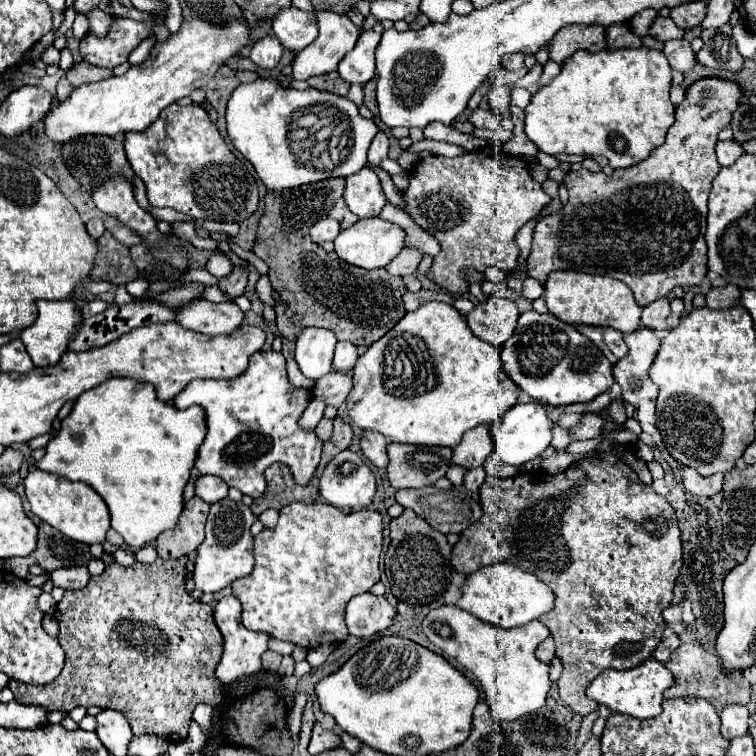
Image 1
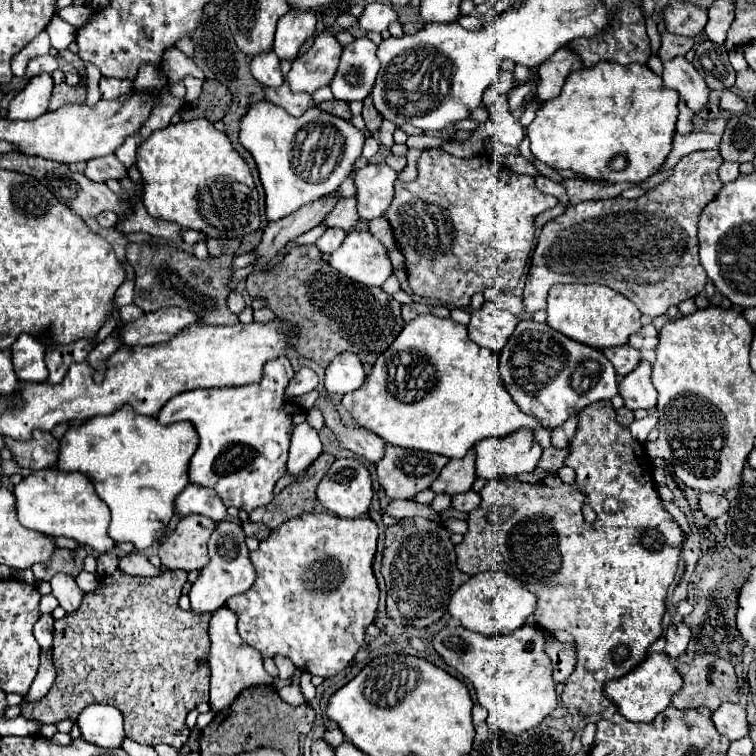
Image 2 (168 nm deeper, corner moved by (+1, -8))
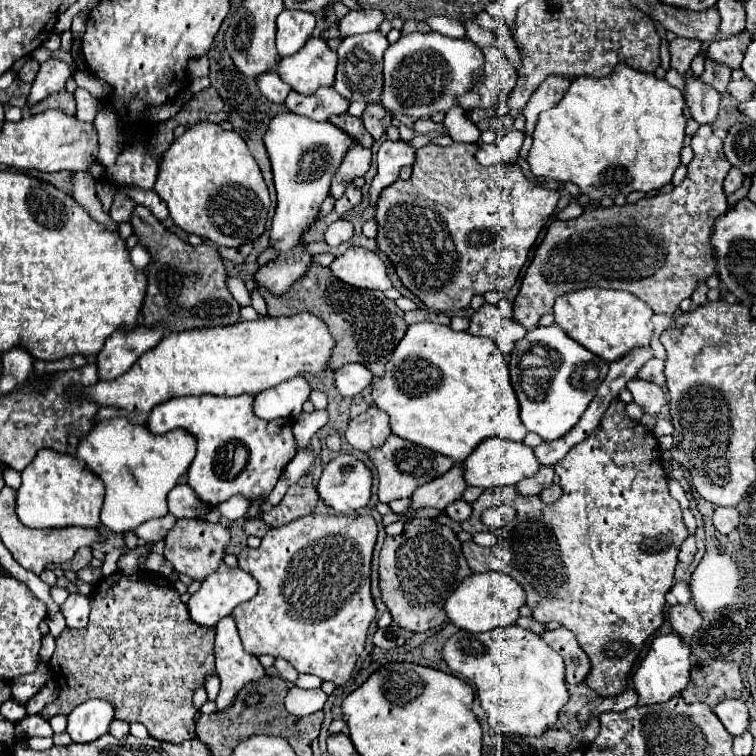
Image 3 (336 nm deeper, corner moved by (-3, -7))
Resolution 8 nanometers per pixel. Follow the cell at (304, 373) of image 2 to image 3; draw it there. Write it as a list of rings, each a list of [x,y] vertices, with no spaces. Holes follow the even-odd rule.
[[[297,375],[295,379],[287,379],[273,389],[265,389],[255,395],[255,415],[261,419],[295,419],[301,413],[303,403],[309,399],[311,385],[305,377]]]

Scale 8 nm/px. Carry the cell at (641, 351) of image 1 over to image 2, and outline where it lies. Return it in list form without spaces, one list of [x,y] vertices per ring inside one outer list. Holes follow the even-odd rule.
[[[643,360],[643,364],[639,364],[639,368],[631,374],[627,374],[621,382],[619,382],[619,394],[625,400],[625,406],[629,410],[637,410],[637,408],[645,408],[651,410],[657,406],[657,392],[651,384],[651,366],[649,362]]]

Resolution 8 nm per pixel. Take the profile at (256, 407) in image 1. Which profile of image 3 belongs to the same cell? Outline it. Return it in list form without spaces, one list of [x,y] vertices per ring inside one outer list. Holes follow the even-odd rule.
[[[185,395],[169,399],[151,411],[147,421],[149,431],[155,435],[171,429],[185,429],[197,439],[197,455],[187,471],[187,483],[209,505],[219,505],[233,495],[243,495],[249,501],[265,499],[273,491],[287,463],[297,453],[297,441],[293,435],[291,419],[265,421],[253,413],[253,395]],[[237,445],[243,445],[249,453],[241,471],[233,469],[233,457]]]

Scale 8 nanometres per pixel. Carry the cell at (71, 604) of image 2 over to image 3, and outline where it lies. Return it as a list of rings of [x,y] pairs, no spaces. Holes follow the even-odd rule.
[[[71,593],[67,597],[67,601],[61,605],[61,613],[65,615],[67,627],[75,627],[81,629],[87,625],[87,617],[89,617],[89,599],[85,595],[79,593]]]

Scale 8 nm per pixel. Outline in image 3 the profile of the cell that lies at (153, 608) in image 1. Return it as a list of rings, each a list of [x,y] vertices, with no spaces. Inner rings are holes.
[[[115,571],[97,585],[97,589],[89,595],[91,615],[87,627],[65,627],[57,637],[57,649],[49,659],[49,667],[53,673],[53,681],[59,687],[59,697],[53,703],[45,705],[39,717],[51,719],[55,715],[69,715],[77,705],[87,699],[105,699],[115,707],[115,719],[127,723],[139,721],[159,741],[183,743],[195,737],[197,709],[193,707],[193,693],[195,689],[205,685],[207,675],[215,675],[215,629],[199,627],[191,619],[187,605],[181,603],[179,591],[165,579],[167,577],[161,573],[139,571],[137,581],[135,577]]]

